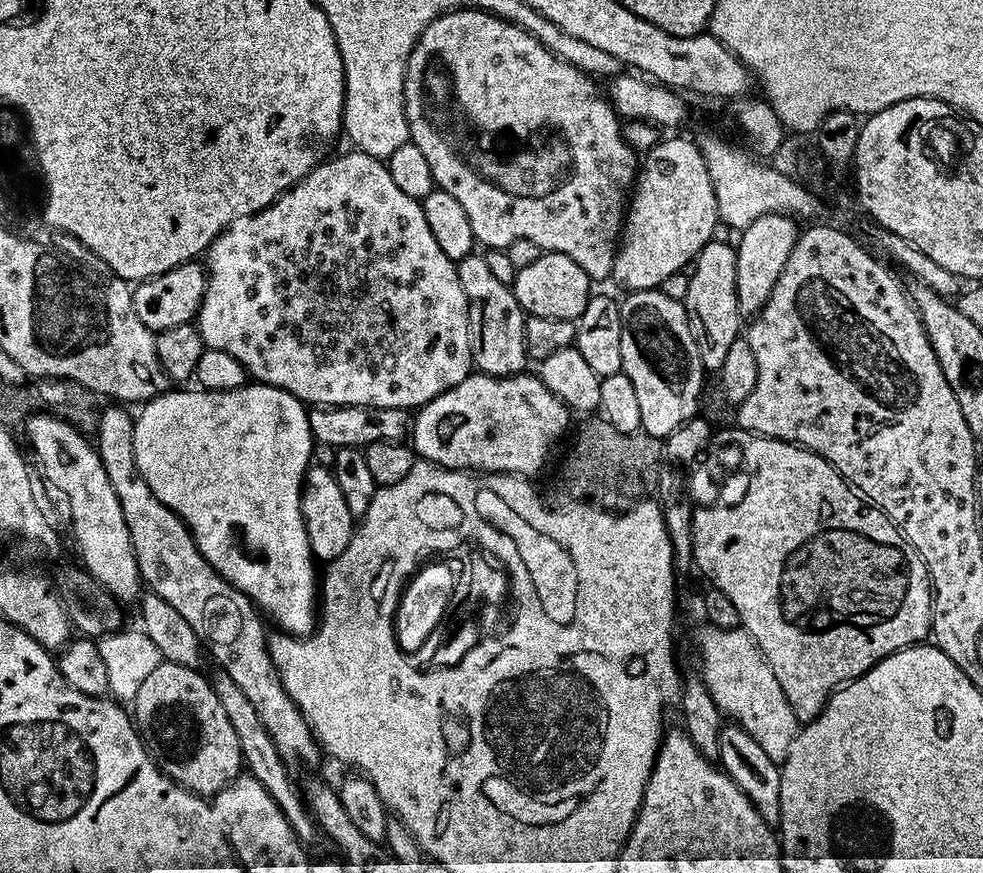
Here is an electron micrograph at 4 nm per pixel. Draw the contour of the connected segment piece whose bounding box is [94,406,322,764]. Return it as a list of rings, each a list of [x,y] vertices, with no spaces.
[[[124,406],[112,407],[116,408],[104,408],[99,413],[94,431],[94,447],[106,470],[106,478],[110,478],[110,486],[114,486],[118,506],[122,506],[122,518],[126,522],[126,530],[130,530],[130,542],[134,546],[134,558],[138,562],[141,581],[182,614],[198,639],[207,645],[207,655],[209,657],[212,655],[220,663],[217,664],[219,671],[230,674],[230,678],[238,682],[242,694],[246,694],[248,701],[254,705],[254,710],[258,710],[258,718],[262,718],[262,726],[266,726],[280,757],[285,762],[297,760],[300,764],[318,763],[320,756],[322,757],[322,749],[316,737],[312,735],[312,728],[306,722],[306,718],[282,686],[282,678],[274,666],[272,655],[268,652],[268,636],[266,631],[264,632],[265,621],[261,613],[247,596],[242,595],[234,585],[223,580],[209,566],[203,554],[196,549],[196,543],[188,531],[187,524],[160,501],[154,490],[150,490],[134,458],[133,413],[128,413],[131,411]]]

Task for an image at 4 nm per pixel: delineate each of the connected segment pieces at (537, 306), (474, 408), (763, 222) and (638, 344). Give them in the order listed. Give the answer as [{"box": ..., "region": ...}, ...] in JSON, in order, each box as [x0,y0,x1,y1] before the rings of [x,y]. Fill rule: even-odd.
[{"box":[514,252,590,321],"region":[[[544,252],[530,266],[519,269],[514,291],[516,300],[528,316],[541,316],[555,320],[575,321],[586,310],[590,295],[588,275],[578,266],[576,260],[560,252]]]},{"box":[410,374,570,478],"region":[[[470,374],[450,390],[438,394],[429,404],[420,405],[410,424],[410,444],[417,457],[419,457],[421,461],[428,461],[431,464],[437,464],[443,468],[471,470],[477,474],[511,474],[521,478],[532,478],[532,475],[543,466],[544,459],[547,458],[548,451],[552,448],[552,443],[567,430],[570,409],[564,401],[556,397],[555,394],[543,384],[539,375],[528,375],[529,374],[487,376],[485,374]]]},{"box":[735,212,798,317],"region":[[[775,212],[750,222],[750,226],[739,233],[740,244],[735,245],[736,293],[741,317],[755,317],[756,313],[760,311],[760,307],[768,301],[770,290],[774,288],[774,282],[778,282],[796,245],[798,235],[796,224],[797,221],[793,217]]]},{"box":[619,290,706,438],"region":[[[632,290],[625,300],[619,301],[622,318],[622,370],[634,385],[638,403],[642,409],[641,429],[649,436],[667,438],[674,430],[697,415],[700,404],[700,387],[704,384],[706,369],[698,358],[698,346],[694,346],[694,334],[690,334],[688,316],[679,300],[667,297],[659,290]]]}]

